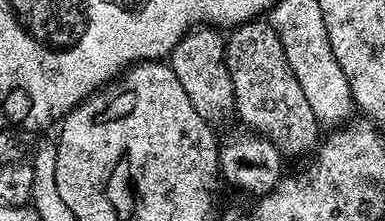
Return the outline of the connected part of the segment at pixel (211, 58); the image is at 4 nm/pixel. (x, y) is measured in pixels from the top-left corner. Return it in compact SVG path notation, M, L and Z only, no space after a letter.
M197 27L175 45L168 57L168 64L185 88L190 103L198 115L214 127L228 122L235 112L232 75L226 60L226 41L219 33L212 27Z

